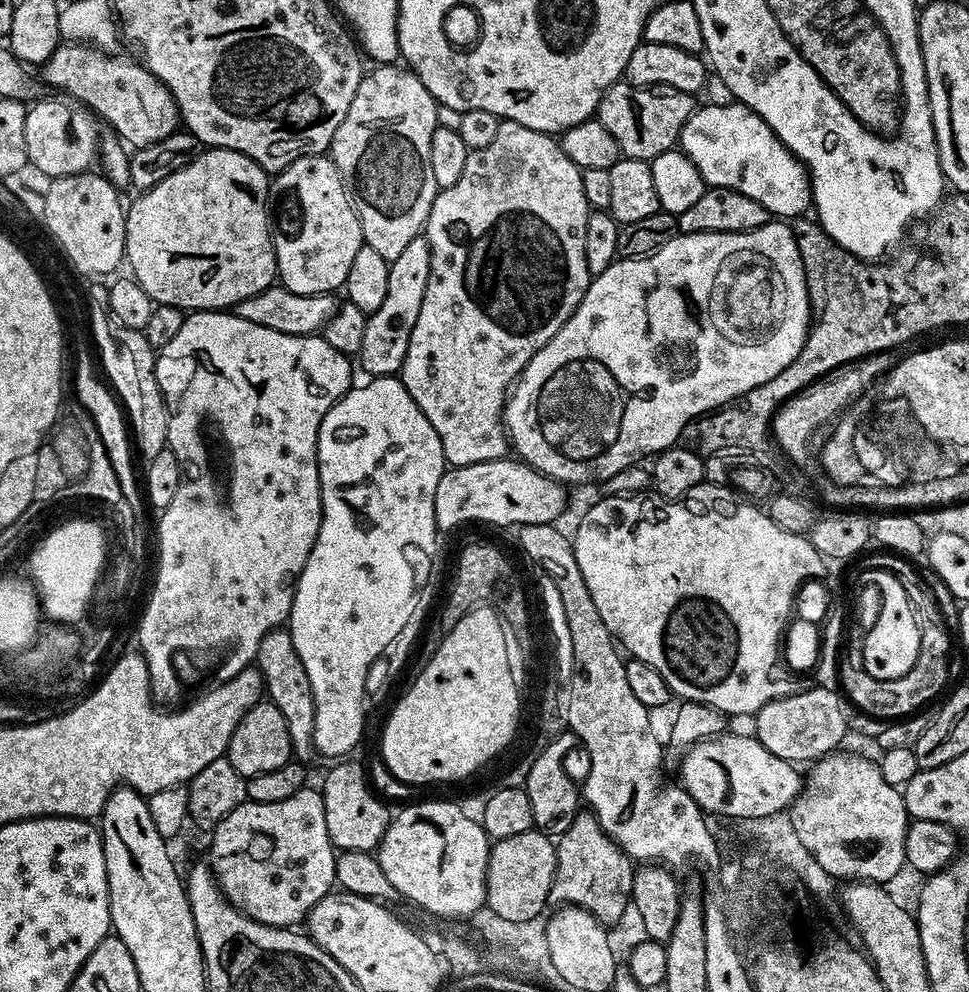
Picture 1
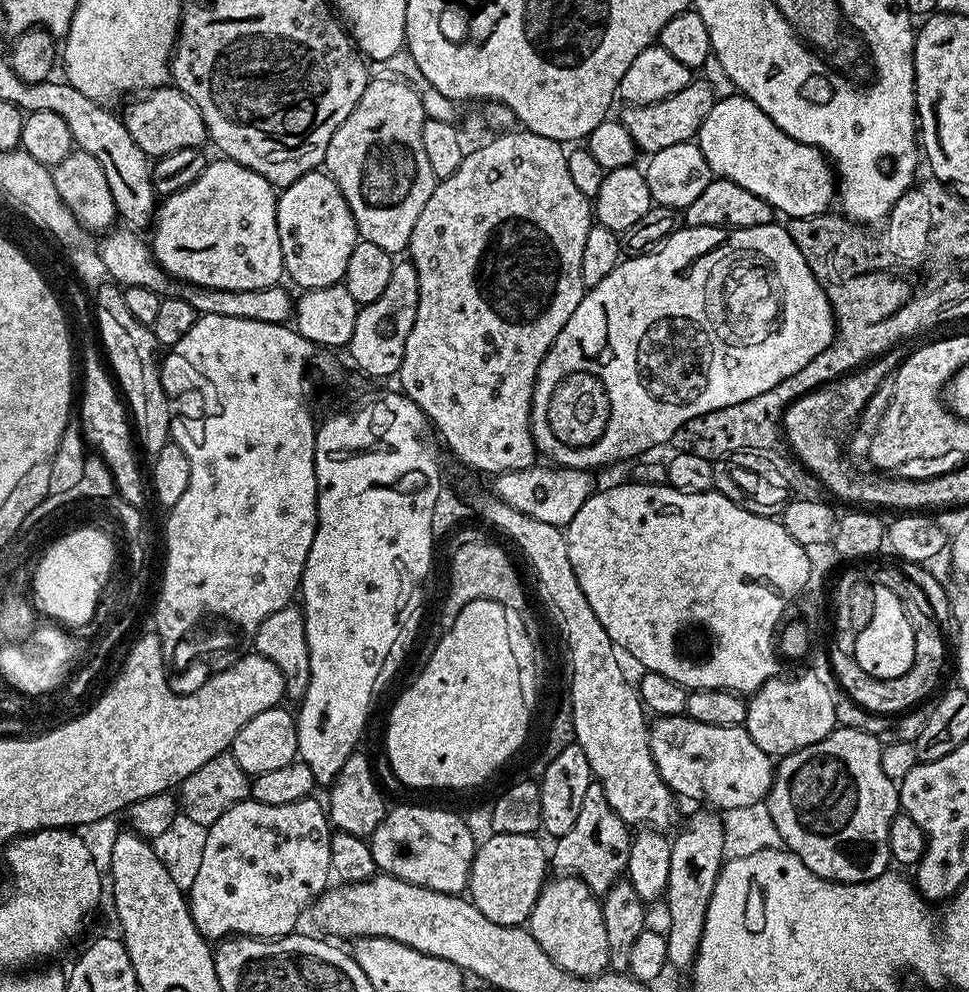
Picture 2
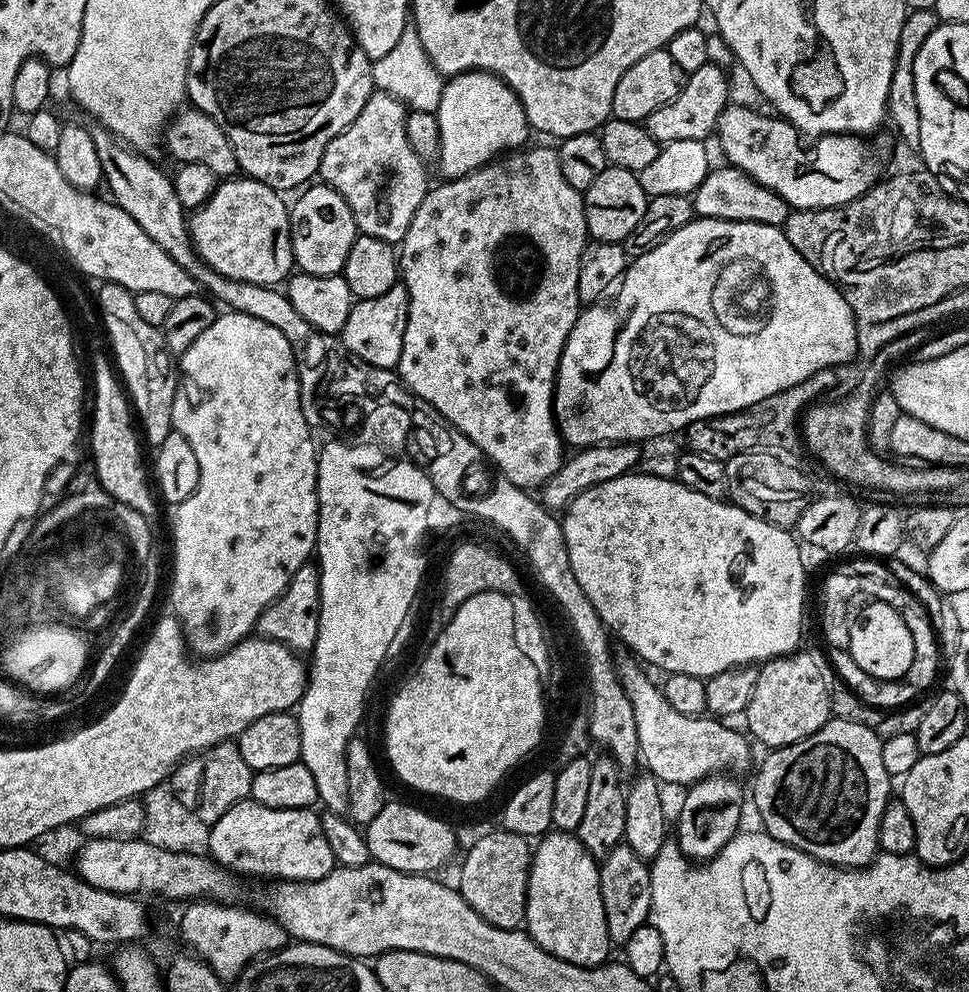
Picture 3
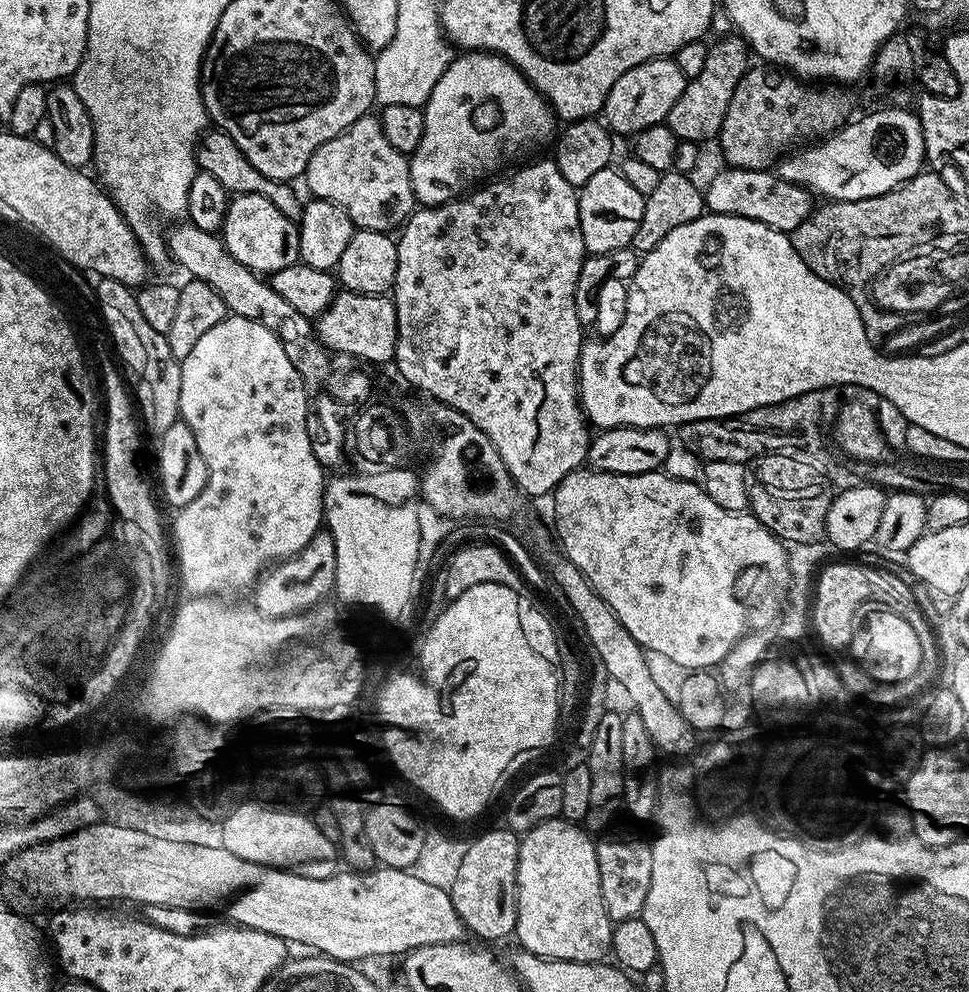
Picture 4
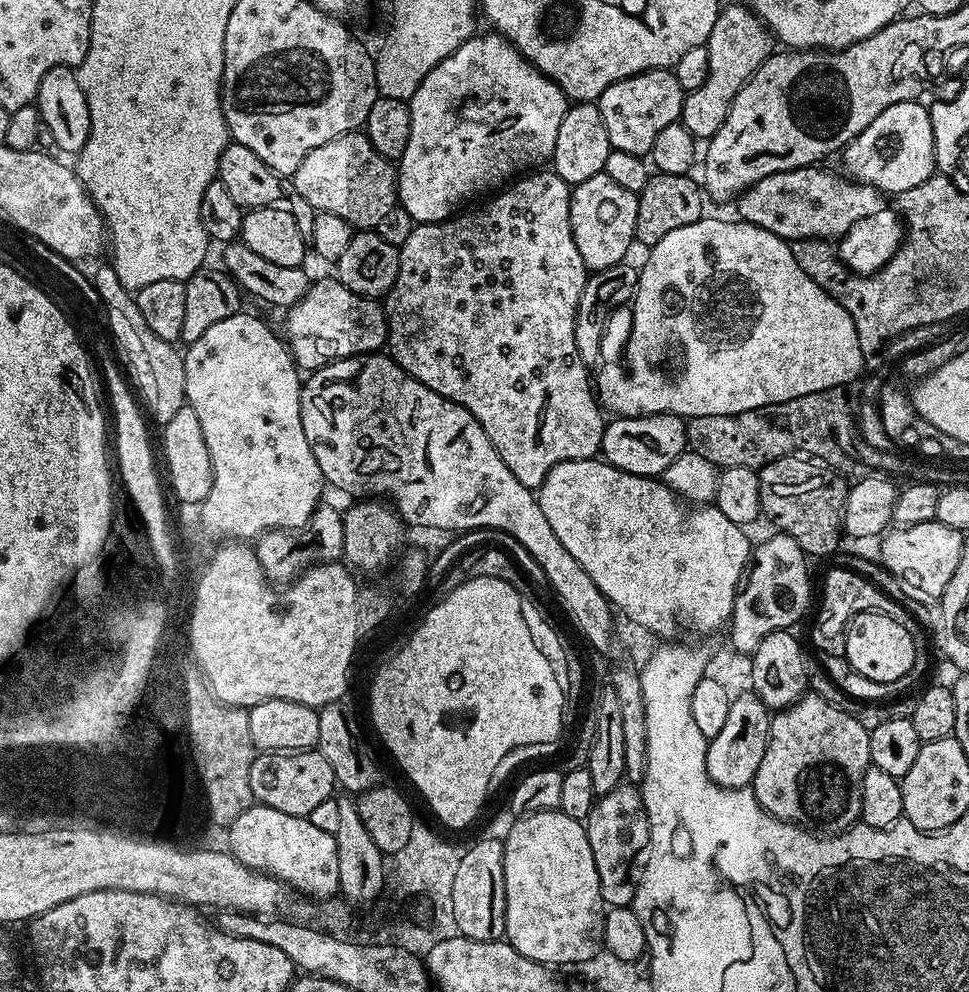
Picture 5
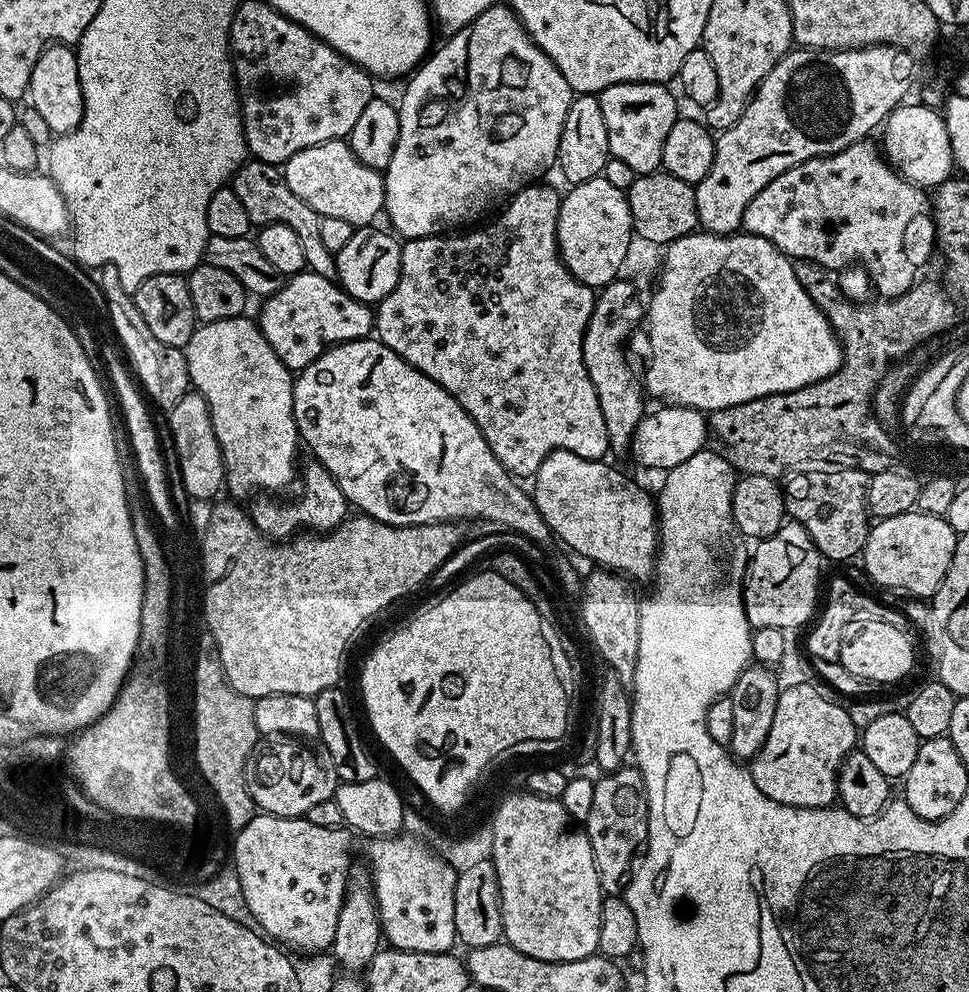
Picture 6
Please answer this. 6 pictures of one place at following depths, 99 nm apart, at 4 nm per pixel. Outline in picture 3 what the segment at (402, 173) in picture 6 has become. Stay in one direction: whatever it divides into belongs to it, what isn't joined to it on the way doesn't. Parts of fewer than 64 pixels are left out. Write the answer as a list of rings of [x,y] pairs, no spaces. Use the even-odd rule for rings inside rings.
[[[461,72],[447,81],[435,111],[440,135],[441,177],[457,180],[501,154],[520,150],[529,143],[530,125],[522,102],[505,80],[493,72]]]

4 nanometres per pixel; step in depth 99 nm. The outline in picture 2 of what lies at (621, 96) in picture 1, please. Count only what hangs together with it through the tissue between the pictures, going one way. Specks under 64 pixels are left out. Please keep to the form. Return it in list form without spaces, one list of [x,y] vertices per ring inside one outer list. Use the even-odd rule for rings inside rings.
[[[700,78],[693,79],[682,90],[678,90],[678,94],[674,94],[670,98],[666,98],[662,102],[654,102],[653,104],[634,104],[625,107],[622,115],[622,122],[626,126],[626,130],[630,130],[630,138],[634,138],[637,149],[641,153],[651,154],[658,150],[666,150],[666,146],[678,146],[695,141],[700,135],[700,127],[702,122],[706,122],[706,114],[710,114],[710,110],[716,105],[718,99],[717,93],[712,93],[712,88],[706,81]]]

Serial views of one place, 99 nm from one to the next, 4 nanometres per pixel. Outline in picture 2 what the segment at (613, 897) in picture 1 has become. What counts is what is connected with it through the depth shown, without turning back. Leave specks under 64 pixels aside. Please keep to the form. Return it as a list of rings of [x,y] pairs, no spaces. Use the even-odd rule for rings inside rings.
[[[593,782],[582,798],[582,810],[573,828],[555,841],[556,849],[551,849],[551,867],[557,873],[578,877],[594,893],[606,893],[627,873],[632,837],[630,825],[618,818],[614,806],[606,802],[602,786]]]

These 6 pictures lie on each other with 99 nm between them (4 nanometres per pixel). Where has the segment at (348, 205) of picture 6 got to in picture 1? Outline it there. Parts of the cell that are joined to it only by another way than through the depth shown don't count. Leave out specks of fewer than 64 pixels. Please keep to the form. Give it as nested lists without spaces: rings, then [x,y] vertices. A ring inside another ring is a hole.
[[[381,64],[373,67],[373,69],[369,76],[368,73],[361,75],[358,94],[354,94],[354,102],[350,102],[350,110],[346,114],[346,118],[342,118],[342,126],[338,126],[338,130],[334,130],[330,155],[333,162],[338,166],[340,177],[343,178],[348,189],[348,195],[352,197],[352,205],[356,207],[365,245],[370,250],[382,254],[382,258],[391,261],[398,258],[398,254],[402,254],[402,250],[406,250],[406,246],[410,246],[410,242],[414,242],[416,236],[421,235],[424,225],[428,223],[430,206],[438,191],[434,182],[434,170],[430,167],[430,138],[434,138],[434,130],[438,126],[436,122],[438,105],[436,99],[430,94],[430,90],[426,90],[426,86],[422,86],[422,82],[407,67],[397,66],[396,64]]]

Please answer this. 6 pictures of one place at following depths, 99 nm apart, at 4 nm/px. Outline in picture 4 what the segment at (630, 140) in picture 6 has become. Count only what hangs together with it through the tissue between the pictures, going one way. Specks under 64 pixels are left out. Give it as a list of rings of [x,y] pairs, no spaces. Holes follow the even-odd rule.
[[[661,58],[642,62],[634,66],[634,70],[626,70],[626,74],[622,74],[622,78],[610,86],[610,94],[606,94],[602,109],[603,123],[617,137],[627,138],[635,137],[636,133],[655,124],[665,123],[674,102],[682,98],[685,83],[686,77],[682,70],[678,70],[675,59]]]

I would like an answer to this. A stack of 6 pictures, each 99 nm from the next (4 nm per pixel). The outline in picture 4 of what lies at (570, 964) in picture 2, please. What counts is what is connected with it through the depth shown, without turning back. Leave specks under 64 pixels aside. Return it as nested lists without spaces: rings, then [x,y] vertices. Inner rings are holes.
[[[563,818],[523,833],[516,867],[514,936],[520,939],[519,947],[547,960],[598,964],[611,953],[613,927],[602,902],[593,837],[579,823]]]

